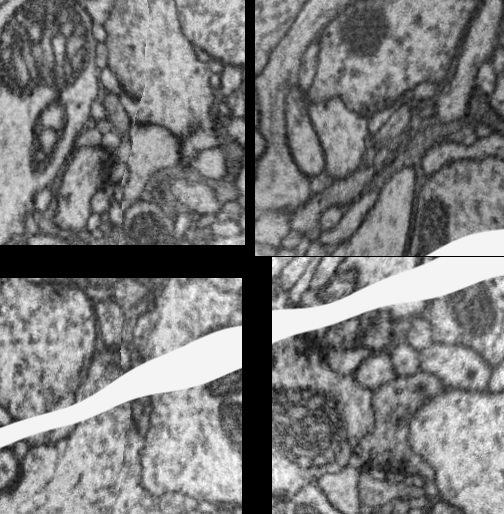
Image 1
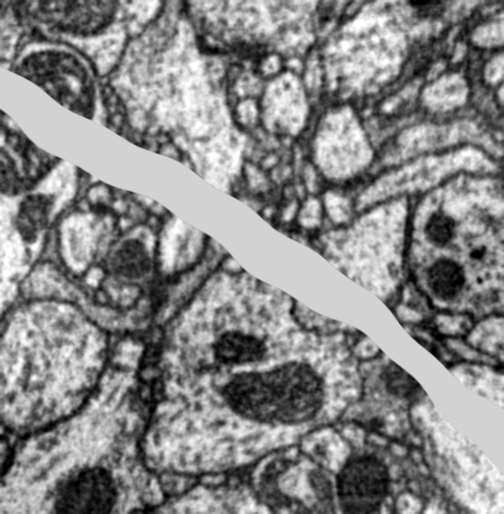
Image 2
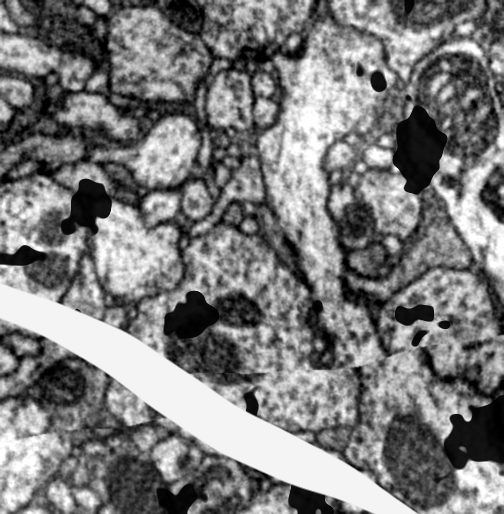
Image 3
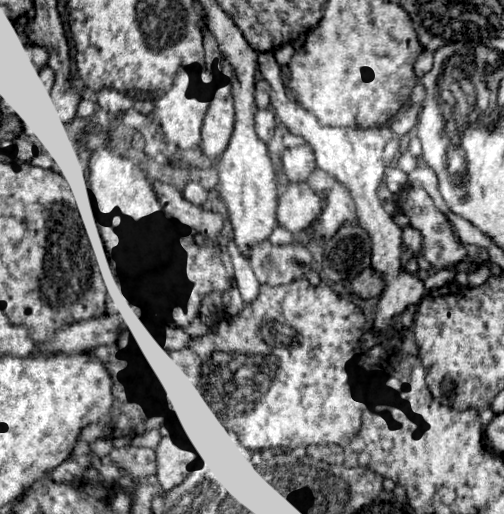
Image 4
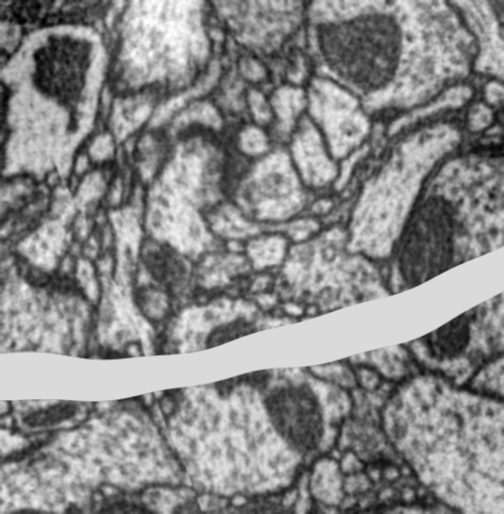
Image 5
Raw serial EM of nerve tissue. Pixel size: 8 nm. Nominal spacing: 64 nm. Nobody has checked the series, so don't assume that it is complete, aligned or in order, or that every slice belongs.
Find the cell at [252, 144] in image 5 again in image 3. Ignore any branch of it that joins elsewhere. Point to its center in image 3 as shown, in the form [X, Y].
[266, 111]

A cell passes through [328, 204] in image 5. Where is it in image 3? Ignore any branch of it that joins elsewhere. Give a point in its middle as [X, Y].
[160, 206]

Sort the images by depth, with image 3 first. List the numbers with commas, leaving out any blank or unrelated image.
3, 2, 1, 4, 5

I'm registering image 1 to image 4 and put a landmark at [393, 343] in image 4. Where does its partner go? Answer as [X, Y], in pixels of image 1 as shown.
[112, 343]

